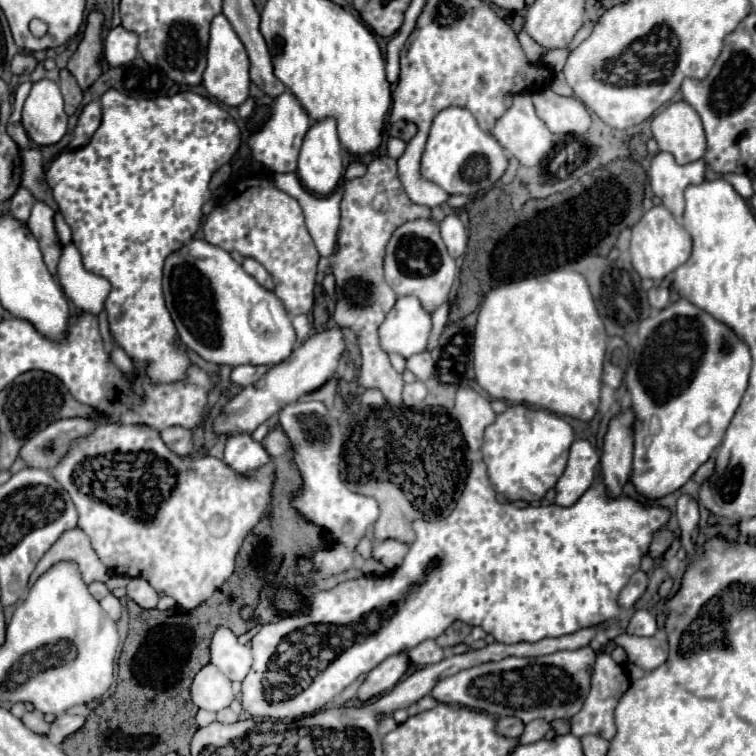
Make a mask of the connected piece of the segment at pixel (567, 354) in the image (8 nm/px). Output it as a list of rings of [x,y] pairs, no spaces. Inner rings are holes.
[[[557,268],[541,276],[531,276],[511,284],[493,288],[479,310],[475,328],[475,378],[477,384],[489,392],[491,398],[511,400],[513,404],[539,406],[559,416],[571,416],[583,422],[591,422],[597,414],[601,396],[601,374],[607,348],[607,332],[603,320],[595,308],[583,274]]]

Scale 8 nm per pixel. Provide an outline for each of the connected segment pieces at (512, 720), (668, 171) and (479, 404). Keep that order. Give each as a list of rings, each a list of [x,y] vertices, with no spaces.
[[[505,716],[497,720],[497,732],[501,736],[521,736],[523,734],[523,720],[517,720],[515,716]]]
[[[659,152],[649,170],[651,190],[661,198],[663,206],[681,220],[683,216],[683,192],[689,184],[701,184],[705,180],[705,162],[697,160],[685,166],[679,166],[675,158],[667,152]]]
[[[461,386],[455,396],[455,412],[467,446],[471,450],[479,450],[483,444],[483,430],[495,420],[489,400],[477,390]]]

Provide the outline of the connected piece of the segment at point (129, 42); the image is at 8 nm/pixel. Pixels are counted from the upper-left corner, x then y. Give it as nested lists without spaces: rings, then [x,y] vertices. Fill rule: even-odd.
[[[117,26],[105,36],[103,52],[111,68],[125,66],[137,56],[137,36],[123,26]]]

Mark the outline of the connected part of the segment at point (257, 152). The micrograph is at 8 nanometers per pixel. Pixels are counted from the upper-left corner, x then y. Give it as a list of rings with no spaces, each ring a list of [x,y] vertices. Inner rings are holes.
[[[285,90],[281,96],[277,96],[271,104],[271,114],[265,120],[265,124],[245,140],[245,144],[251,150],[251,156],[261,162],[265,168],[269,168],[273,174],[285,174],[285,172],[295,172],[297,168],[297,156],[301,150],[301,142],[305,138],[305,132],[309,130],[311,120],[307,112],[301,108],[297,98]]]

